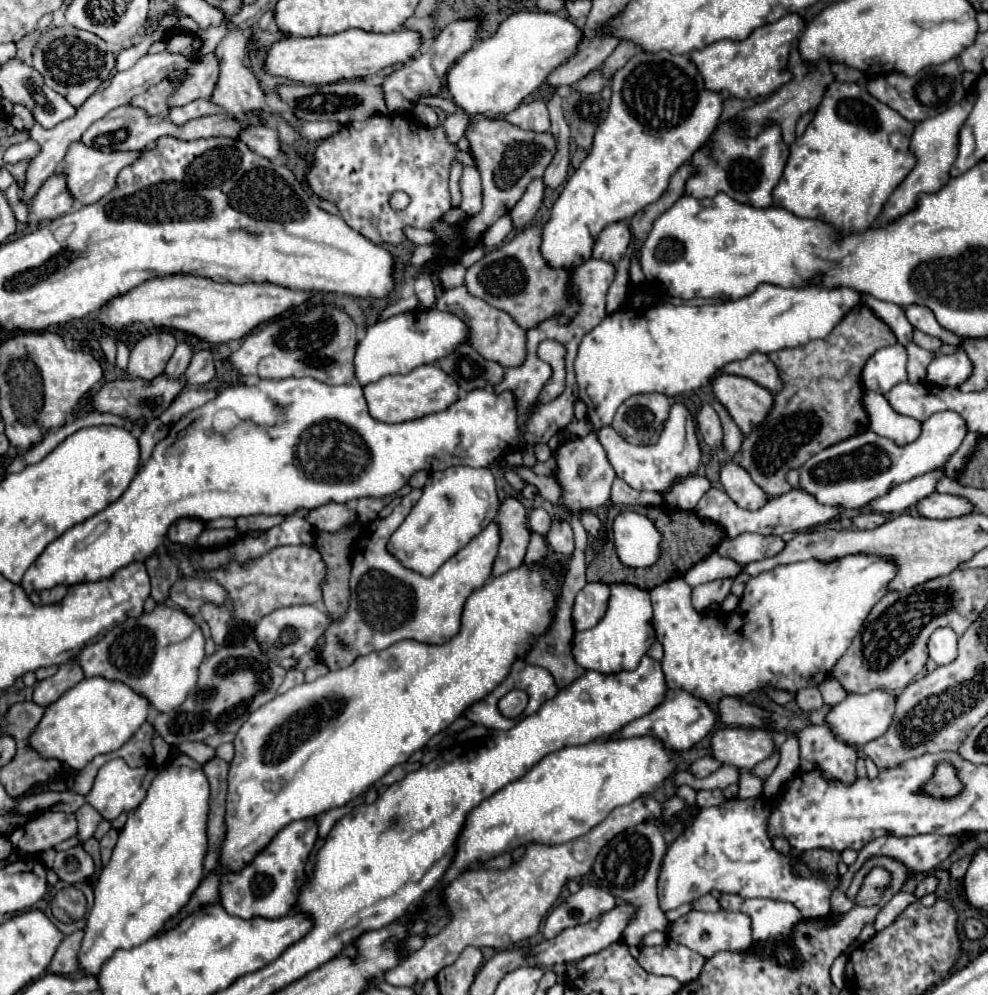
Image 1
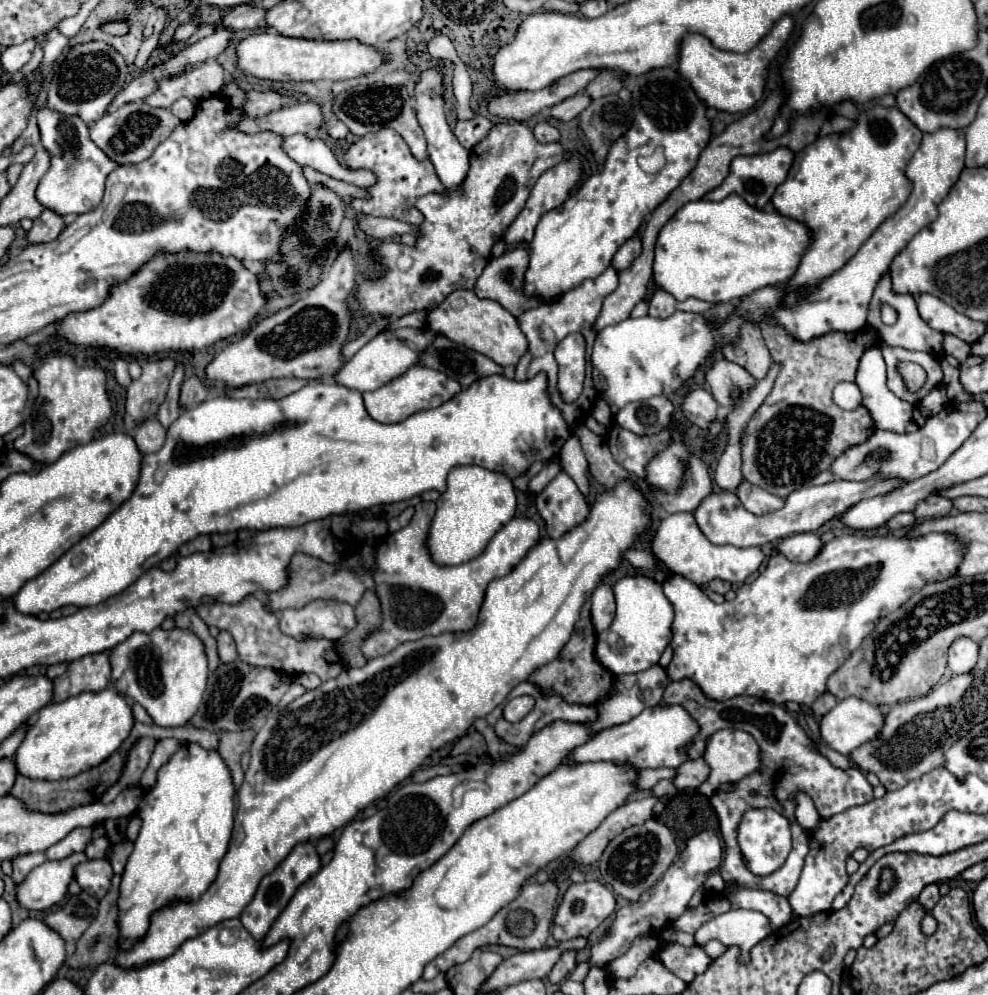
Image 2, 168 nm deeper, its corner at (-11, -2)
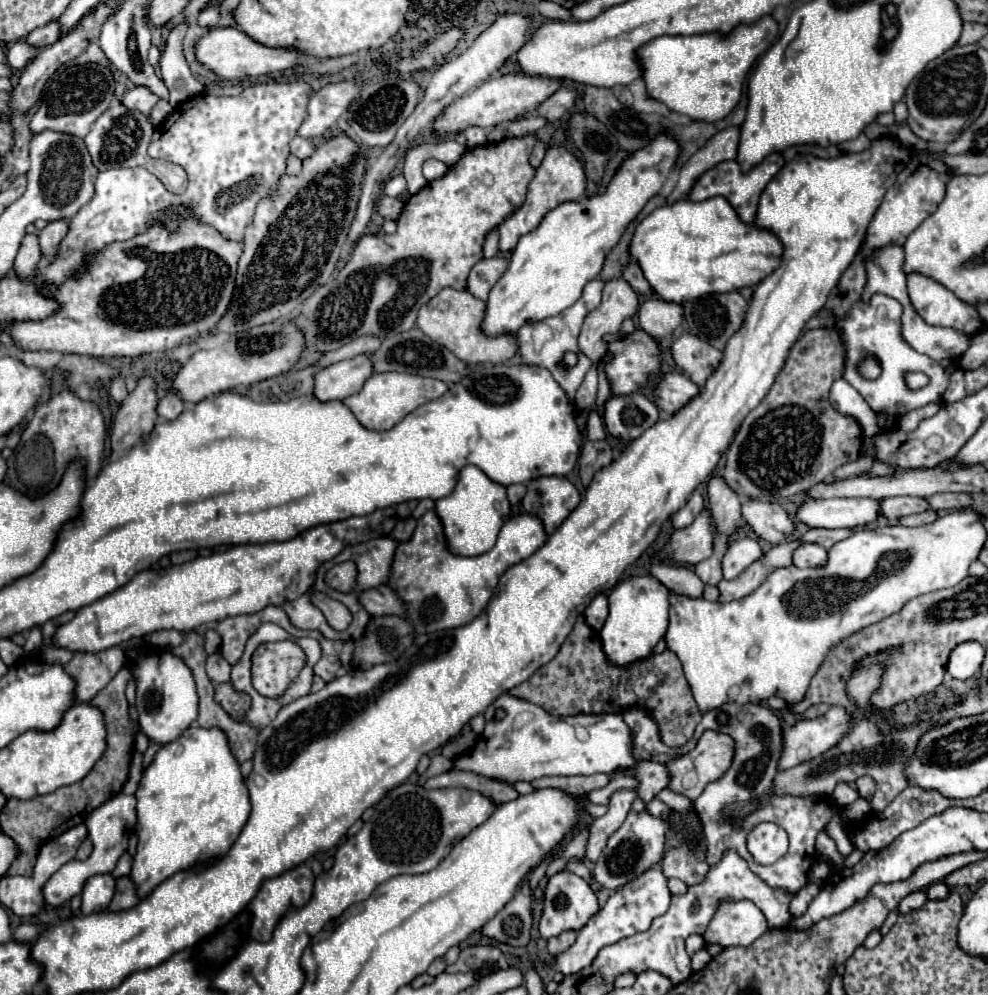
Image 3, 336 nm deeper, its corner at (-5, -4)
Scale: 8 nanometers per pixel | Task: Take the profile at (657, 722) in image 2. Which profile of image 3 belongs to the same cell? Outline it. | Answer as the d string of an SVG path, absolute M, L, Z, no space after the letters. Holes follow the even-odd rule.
M510 693L498 697L484 713L486 729L470 755L456 759L458 769L474 771L478 775L498 781L532 781L542 775L594 775L612 773L616 769L634 767L634 733L622 721L620 713L598 715L568 715L558 717L546 713L542 707L512 697ZM504 709L506 717L494 721L494 711Z

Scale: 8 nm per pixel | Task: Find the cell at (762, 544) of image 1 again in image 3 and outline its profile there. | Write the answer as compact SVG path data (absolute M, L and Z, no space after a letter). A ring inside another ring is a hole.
M802 543L792 553L796 567L822 567L826 563L826 549L816 543Z

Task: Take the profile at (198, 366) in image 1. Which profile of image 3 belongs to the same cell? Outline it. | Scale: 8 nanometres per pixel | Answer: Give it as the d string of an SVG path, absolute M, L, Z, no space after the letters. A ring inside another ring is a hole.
M168 393L164 399L160 399L158 403L158 415L164 419L174 419L184 411L184 401L182 397L178 397L178 393Z

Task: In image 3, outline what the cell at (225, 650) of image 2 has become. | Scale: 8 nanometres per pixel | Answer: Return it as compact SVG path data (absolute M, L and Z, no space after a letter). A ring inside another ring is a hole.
M220 651L208 655L208 661L206 661L206 673L208 677L214 681L214 683L224 683L230 679L230 663L222 657Z

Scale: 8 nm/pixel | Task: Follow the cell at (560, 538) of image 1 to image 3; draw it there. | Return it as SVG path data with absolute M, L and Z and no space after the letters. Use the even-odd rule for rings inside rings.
M538 477L528 483L528 493L522 499L524 509L544 523L544 531L554 533L560 523L580 503L578 489L566 477Z

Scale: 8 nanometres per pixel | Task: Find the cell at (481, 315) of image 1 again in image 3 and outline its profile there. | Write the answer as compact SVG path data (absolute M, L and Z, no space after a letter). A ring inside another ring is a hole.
M442 289L434 299L430 299L418 313L416 325L432 337L438 345L450 349L456 357L460 357L466 363L492 363L492 365L504 365L508 359L512 359L518 351L516 337L512 333L504 333L498 337L488 337L482 331L482 319L486 313L486 303L478 301L468 291L456 291L456 289Z

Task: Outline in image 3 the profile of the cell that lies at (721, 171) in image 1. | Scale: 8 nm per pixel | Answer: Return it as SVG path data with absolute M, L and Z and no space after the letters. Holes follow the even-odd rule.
M770 153L762 163L758 163L756 167L752 167L748 173L744 173L738 165L738 161L722 161L718 163L714 169L706 171L698 183L694 185L692 193L690 193L690 199L692 201L704 201L708 197L726 197L730 201L730 205L738 211L740 219L744 223L754 223L754 217L756 217L756 207L758 207L758 199L762 195L762 189L766 189L766 185L770 183L770 179L782 169L784 165L784 159L780 153Z

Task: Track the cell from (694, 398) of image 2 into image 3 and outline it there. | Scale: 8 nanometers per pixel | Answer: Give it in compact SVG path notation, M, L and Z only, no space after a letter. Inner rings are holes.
M674 371L674 373L664 373L662 383L654 391L656 395L656 405L666 411L668 415L674 415L686 401L692 401L700 393L700 387L694 385L686 375Z

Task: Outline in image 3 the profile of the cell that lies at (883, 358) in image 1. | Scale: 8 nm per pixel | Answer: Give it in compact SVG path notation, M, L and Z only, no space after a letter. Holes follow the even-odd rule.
M874 295L868 303L858 301L852 311L850 317L840 321L836 327L842 333L844 345L846 345L846 373L844 379L866 399L866 403L874 409L874 411L888 411L890 415L902 417L904 413L924 407L930 401L942 401L942 393L948 387L948 379L950 373L948 369L930 359L928 355L916 353L902 337L900 337L900 315L902 315L902 305L898 301L894 301L892 297L886 295ZM866 355L874 357L880 367L882 367L882 375L876 381L868 381L864 377L858 375L856 365L860 359L864 359ZM906 371L922 371L930 377L930 383L924 389L918 391L910 391L904 383L904 373Z

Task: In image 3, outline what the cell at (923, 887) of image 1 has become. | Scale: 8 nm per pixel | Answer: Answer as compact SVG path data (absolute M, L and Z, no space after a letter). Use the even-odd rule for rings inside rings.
M914 891L914 893L910 893L910 895L900 901L897 911L904 914L909 913L914 911L914 909L920 909L926 901L928 901L926 891Z

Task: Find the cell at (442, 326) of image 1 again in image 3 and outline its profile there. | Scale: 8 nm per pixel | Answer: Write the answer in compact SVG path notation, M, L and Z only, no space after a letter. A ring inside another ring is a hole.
M370 353L356 355L352 359L334 363L330 367L324 367L316 373L314 383L314 395L320 401L328 399L346 399L374 375L374 369L370 369Z

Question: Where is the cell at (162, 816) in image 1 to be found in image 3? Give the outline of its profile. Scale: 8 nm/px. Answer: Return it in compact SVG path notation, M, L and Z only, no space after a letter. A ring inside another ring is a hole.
M188 727L176 741L162 745L156 753L152 765L142 773L138 791L138 847L130 871L130 879L134 881L136 895L148 897L166 877L182 869L192 869L196 865L212 863L228 853L228 849L238 839L238 833L248 821L250 815L250 801L248 789L242 781L240 767L230 753L228 739L220 729L202 729L202 727Z

